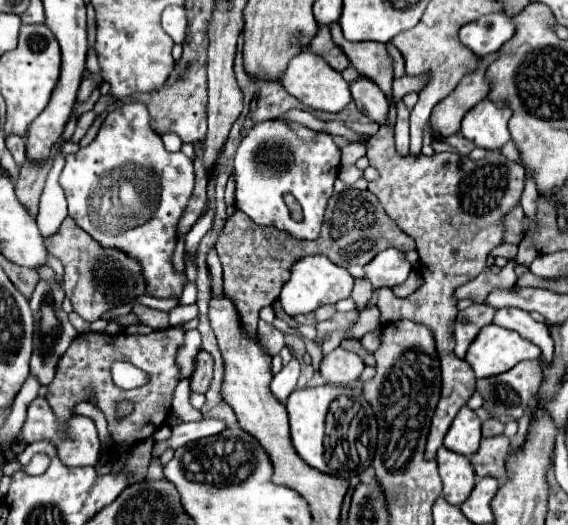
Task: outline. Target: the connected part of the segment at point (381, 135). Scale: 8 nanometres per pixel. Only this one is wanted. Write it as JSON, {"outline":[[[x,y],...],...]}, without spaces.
{"outline":[[[381,126],[381,130],[369,138],[367,158],[379,172],[379,178],[369,182],[369,192],[379,198],[389,218],[415,240],[421,260],[421,276],[425,284],[407,300],[391,296],[391,288],[379,288],[377,306],[381,310],[381,322],[409,318],[429,326],[435,336],[443,388],[427,438],[425,456],[431,460],[443,444],[443,436],[453,418],[475,392],[475,374],[471,366],[453,354],[453,326],[457,318],[457,298],[453,294],[457,286],[483,272],[489,250],[503,242],[503,216],[521,200],[525,168],[507,160],[501,152],[489,152],[483,160],[471,160],[449,152],[433,154],[431,158],[401,158],[395,150],[393,126]]]}

